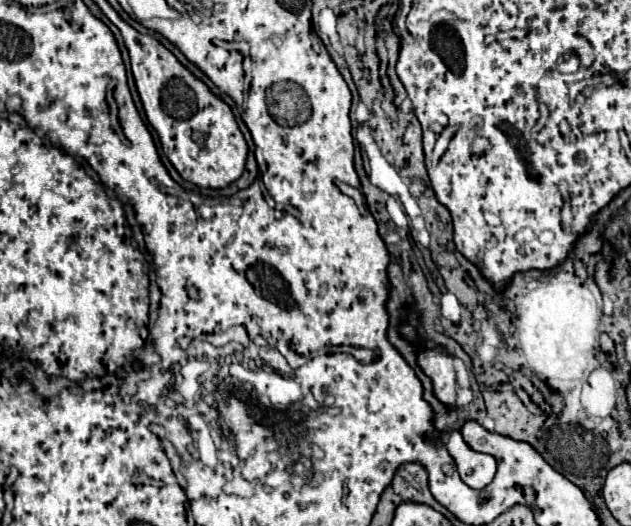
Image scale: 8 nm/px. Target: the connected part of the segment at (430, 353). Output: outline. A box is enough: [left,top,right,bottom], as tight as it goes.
[418,347,456,407]

